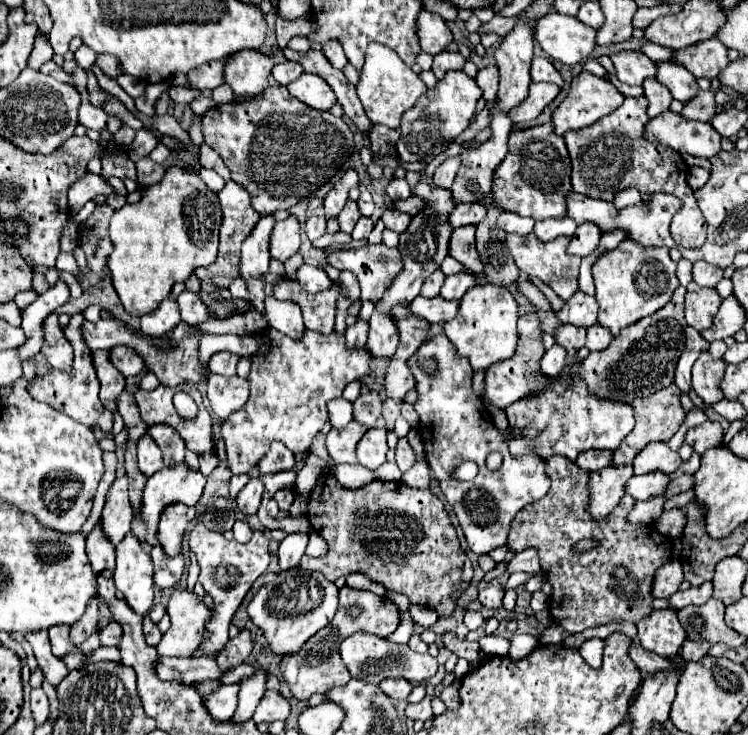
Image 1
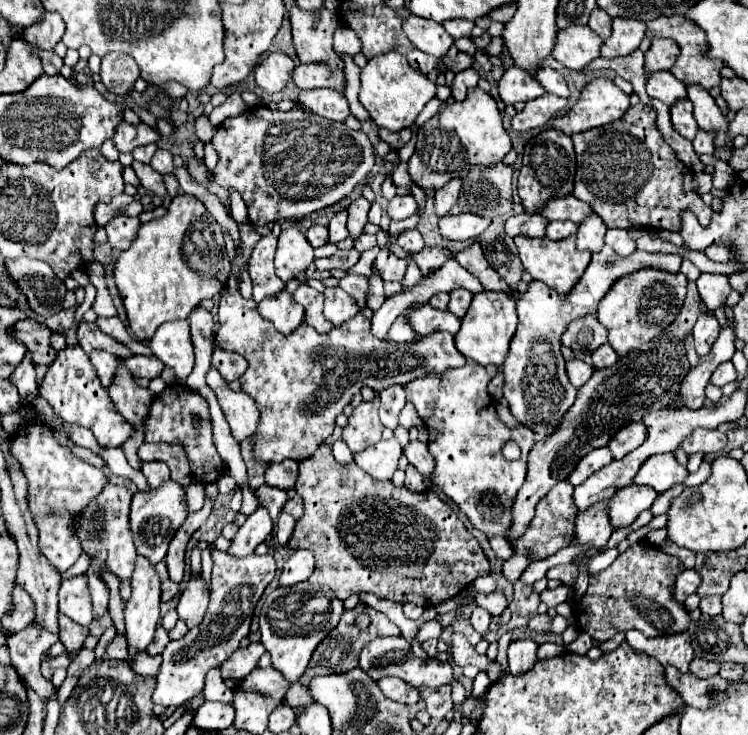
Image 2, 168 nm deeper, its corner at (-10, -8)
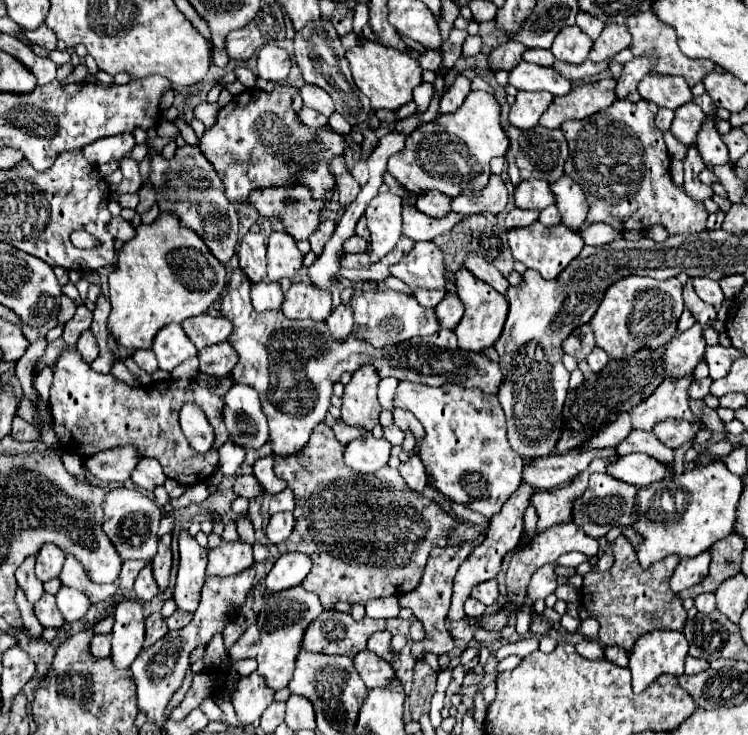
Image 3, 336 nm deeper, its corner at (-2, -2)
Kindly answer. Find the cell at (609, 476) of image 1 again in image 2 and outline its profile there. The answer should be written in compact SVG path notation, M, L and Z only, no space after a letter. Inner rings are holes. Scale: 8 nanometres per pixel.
M610 500L592 504L588 510L580 510L576 516L576 542L588 542L592 548L600 548L614 532L608 516Z

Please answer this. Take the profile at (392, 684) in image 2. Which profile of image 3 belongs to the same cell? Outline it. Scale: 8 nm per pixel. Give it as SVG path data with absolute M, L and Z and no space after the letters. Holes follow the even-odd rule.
M362 650L354 656L354 668L368 688L384 686L384 682L388 682L388 678L394 674L392 666L370 650Z

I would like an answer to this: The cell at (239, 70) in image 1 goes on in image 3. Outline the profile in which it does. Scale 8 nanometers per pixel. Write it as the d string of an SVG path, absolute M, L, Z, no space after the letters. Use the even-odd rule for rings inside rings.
M264 46L258 52L258 76L272 82L282 82L288 78L292 68L290 54L278 46Z

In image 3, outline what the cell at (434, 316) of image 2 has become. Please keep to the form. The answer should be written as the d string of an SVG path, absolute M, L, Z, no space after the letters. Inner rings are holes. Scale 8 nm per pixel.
M390 288L358 290L352 298L352 310L354 310L354 336L372 344L374 348L396 346L416 336L430 336L440 328L434 310L420 306L414 296L406 296Z

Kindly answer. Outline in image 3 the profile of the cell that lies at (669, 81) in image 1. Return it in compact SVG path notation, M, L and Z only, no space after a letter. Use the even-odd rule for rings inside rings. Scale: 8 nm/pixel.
M706 116L706 120L701 127L702 132L697 136L696 150L704 162L706 168L714 168L720 164L728 164L728 148L724 146L718 130L714 125L715 118Z

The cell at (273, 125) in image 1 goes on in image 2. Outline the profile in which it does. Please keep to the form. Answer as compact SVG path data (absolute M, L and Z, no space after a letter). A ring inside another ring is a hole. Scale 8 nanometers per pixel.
M264 106L248 108L250 112L226 118L212 138L212 144L218 152L218 166L214 170L214 182L222 188L236 188L246 206L248 216L256 226L266 226L278 220L292 220L306 216L318 208L340 202L348 196L356 184L360 184L374 166L374 152L368 136L360 130L350 130L344 122L332 122L302 108L292 108L290 112L268 110Z

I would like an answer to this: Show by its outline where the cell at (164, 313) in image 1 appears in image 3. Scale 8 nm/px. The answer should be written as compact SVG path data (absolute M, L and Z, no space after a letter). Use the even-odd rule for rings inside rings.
M172 324L160 330L160 334L156 334L156 344L152 346L152 350L158 358L160 368L168 372L172 372L184 360L198 356L196 346L192 346L190 338L186 336L180 324Z

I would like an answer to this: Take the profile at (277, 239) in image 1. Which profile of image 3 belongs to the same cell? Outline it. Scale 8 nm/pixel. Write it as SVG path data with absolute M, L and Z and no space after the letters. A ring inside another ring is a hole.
M272 232L268 240L268 278L278 282L282 278L294 278L294 274L302 268L302 254L296 248L296 242L286 232Z

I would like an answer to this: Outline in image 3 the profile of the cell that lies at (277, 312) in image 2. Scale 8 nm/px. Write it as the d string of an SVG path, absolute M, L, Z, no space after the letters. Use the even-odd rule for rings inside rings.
M252 282L252 306L256 312L264 312L264 310L278 310L284 302L284 294L280 290L278 282Z

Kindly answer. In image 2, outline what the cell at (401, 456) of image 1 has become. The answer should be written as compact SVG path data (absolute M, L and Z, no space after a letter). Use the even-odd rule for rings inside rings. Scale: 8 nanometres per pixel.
M412 464L406 466L406 486L414 492L422 492L424 490L424 482L422 482L422 476L416 472L416 468Z

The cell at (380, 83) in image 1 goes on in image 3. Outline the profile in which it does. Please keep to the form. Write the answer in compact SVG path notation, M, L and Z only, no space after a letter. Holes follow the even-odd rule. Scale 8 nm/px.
M362 42L350 50L346 50L346 60L350 62L350 70L354 76L356 86L362 90L364 96L370 98L372 110L398 110L406 102L412 100L412 90L422 84L422 70L416 66L416 60L404 54L402 50L382 46L376 42Z

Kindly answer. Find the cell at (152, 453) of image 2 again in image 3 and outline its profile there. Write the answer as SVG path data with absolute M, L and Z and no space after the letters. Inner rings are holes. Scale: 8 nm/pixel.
M124 446L124 450L106 450L104 454L96 454L96 458L88 458L82 466L100 482L110 484L126 482L136 464L136 452L130 446Z

